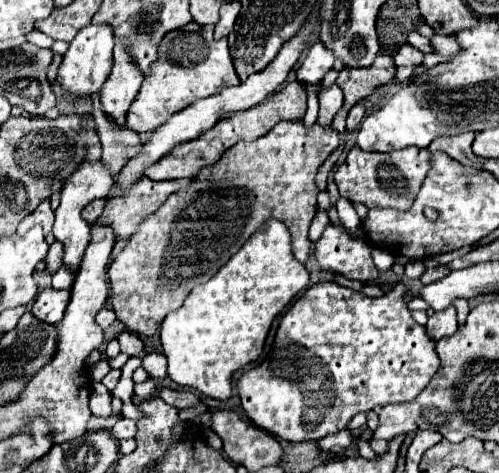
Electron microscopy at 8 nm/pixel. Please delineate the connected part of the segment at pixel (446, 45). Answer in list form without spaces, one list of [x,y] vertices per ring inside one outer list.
[[[435,34],[435,36],[431,38],[431,44],[435,46],[435,52],[441,54],[441,56],[451,56],[451,54],[455,54],[455,52],[461,50],[459,42],[457,42],[453,36],[437,36],[437,34]]]

